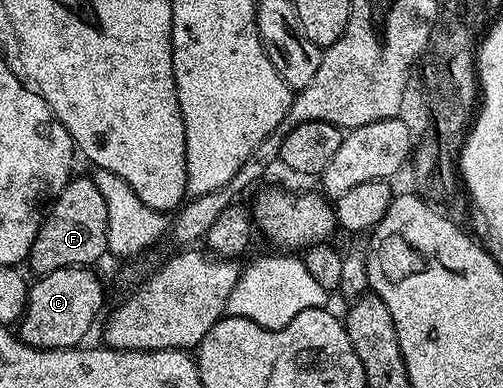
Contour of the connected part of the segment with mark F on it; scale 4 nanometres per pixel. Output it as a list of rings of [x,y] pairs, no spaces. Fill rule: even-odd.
[[[73,176],[68,186],[54,198],[50,208],[43,214],[40,230],[28,252],[26,265],[29,265],[36,275],[66,267],[95,266],[95,261],[108,253],[107,226],[106,203],[91,176]]]

